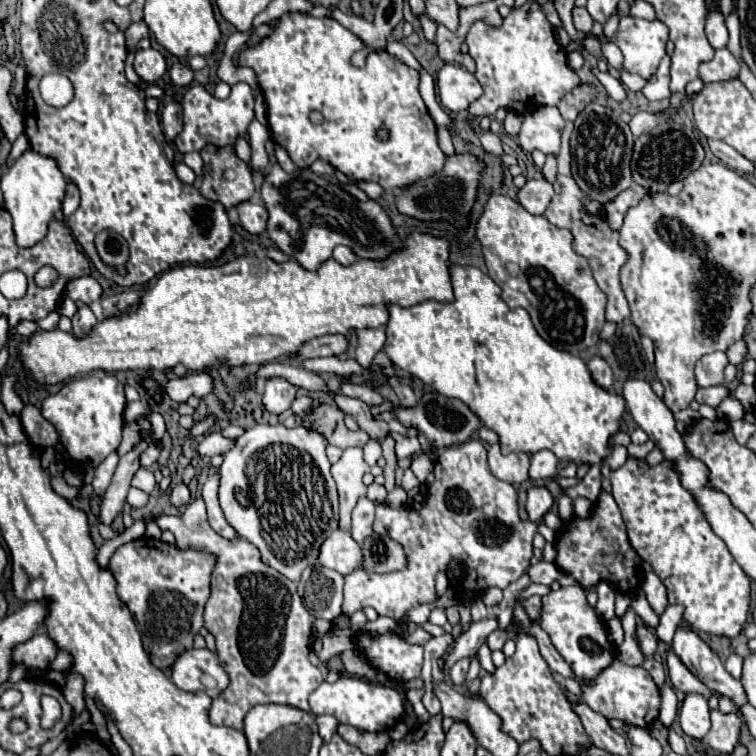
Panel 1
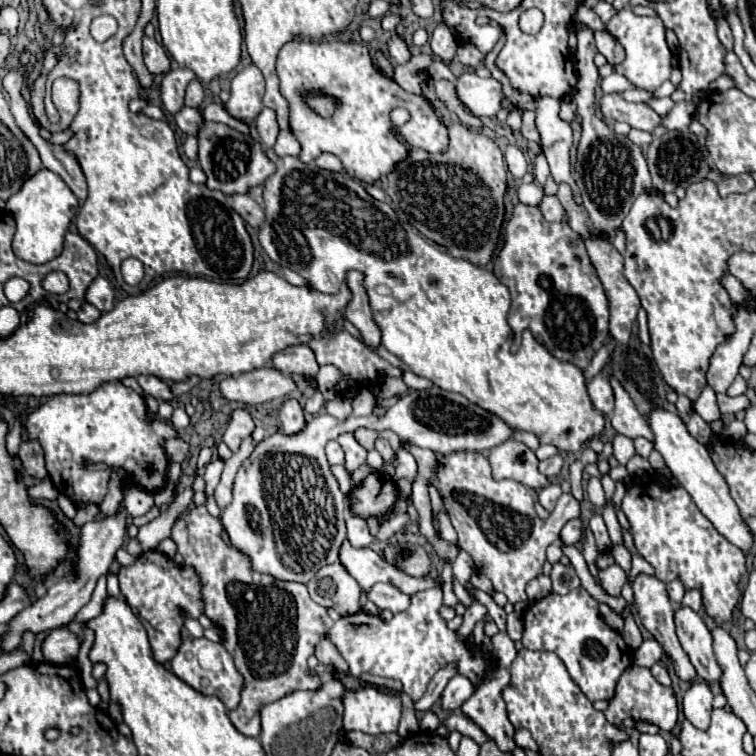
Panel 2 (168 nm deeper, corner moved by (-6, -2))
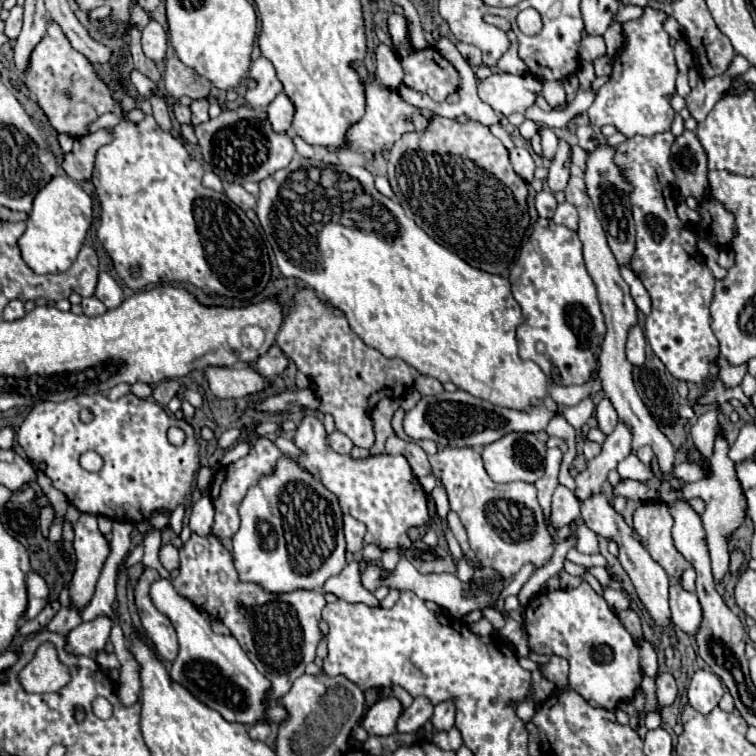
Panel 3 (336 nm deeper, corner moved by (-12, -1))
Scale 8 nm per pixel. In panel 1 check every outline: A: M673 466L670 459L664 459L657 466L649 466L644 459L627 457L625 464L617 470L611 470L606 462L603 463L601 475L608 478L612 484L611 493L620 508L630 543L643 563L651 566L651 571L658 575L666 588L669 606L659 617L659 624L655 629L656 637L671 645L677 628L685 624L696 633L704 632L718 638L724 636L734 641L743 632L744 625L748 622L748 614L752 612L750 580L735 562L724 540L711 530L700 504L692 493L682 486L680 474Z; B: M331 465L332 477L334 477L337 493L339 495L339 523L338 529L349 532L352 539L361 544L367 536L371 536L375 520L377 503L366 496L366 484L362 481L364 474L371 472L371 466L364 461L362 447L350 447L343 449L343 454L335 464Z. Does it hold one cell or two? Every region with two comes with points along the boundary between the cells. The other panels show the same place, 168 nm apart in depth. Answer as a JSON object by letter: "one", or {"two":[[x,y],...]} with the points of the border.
{"A":{"two":[[669,606],[679,604],[682,607],[682,621],[684,623]]},"B":{"two":[[365,495],[362,495],[355,502],[350,512],[351,532]]}}

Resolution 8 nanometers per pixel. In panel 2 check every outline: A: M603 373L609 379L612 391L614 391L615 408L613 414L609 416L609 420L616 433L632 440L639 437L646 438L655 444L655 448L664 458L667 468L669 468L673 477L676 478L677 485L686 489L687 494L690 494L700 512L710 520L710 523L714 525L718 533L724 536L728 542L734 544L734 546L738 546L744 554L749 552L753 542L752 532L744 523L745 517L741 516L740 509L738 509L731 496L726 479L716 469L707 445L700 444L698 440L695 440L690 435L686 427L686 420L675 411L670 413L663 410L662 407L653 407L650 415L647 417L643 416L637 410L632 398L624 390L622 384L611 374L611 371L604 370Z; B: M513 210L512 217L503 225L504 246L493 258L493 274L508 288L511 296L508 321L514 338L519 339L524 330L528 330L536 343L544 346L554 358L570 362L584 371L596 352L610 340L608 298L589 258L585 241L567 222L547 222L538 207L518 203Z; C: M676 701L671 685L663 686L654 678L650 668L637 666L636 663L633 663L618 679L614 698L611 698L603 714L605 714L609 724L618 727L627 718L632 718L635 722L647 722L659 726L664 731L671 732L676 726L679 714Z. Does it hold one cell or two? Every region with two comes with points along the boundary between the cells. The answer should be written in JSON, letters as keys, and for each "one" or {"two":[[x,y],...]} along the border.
{"A":{"two":[[646,417],[654,437],[653,442]]},"B":"one","C":"one"}

